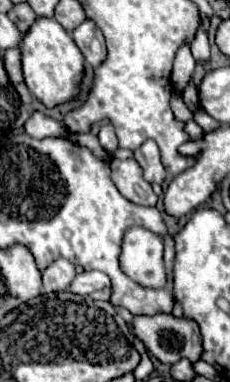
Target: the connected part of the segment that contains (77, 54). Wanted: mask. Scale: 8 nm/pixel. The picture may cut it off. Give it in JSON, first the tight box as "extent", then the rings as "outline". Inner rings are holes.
{"extent":[23,19,85,107],"outline":[[[37,19],[31,31],[23,37],[23,75],[29,91],[45,105],[57,107],[73,101],[81,93],[81,79],[85,73],[85,57],[75,45],[73,37],[55,19]]]}

